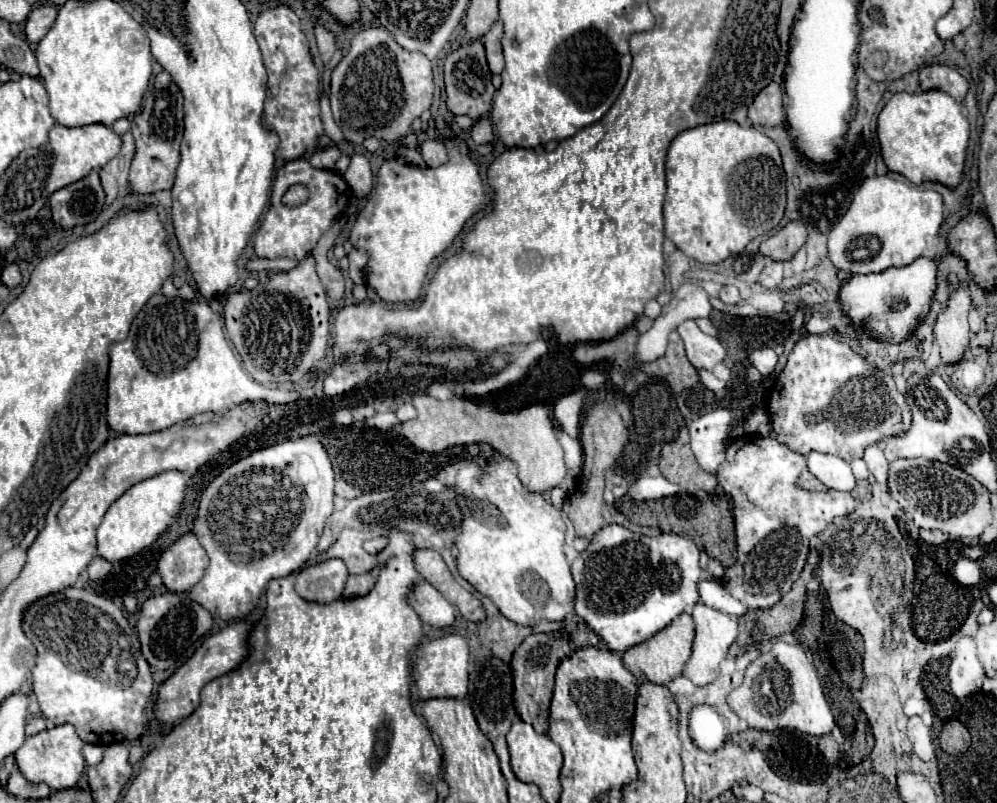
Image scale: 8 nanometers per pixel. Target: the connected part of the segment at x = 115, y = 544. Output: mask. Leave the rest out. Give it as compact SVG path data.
M164 471L156 477L132 485L120 499L110 505L98 527L98 555L106 561L122 561L150 547L158 535L174 523L184 501L184 491L186 481L180 471Z

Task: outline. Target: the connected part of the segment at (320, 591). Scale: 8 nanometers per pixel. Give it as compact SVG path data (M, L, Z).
M326 559L322 563L302 569L296 577L296 591L308 601L330 603L344 591L348 569L342 559Z

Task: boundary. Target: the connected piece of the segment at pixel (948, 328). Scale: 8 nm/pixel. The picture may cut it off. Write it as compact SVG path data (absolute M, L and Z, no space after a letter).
M962 283L960 289L950 297L948 307L940 313L934 325L934 337L940 347L942 363L958 363L968 349L968 311L970 293L968 285Z

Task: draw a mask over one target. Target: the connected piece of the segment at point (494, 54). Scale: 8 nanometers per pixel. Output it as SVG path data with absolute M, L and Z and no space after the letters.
M496 21L490 31L484 35L484 49L486 49L486 59L488 59L488 67L492 73L502 73L504 69L504 55L502 55L502 23Z

